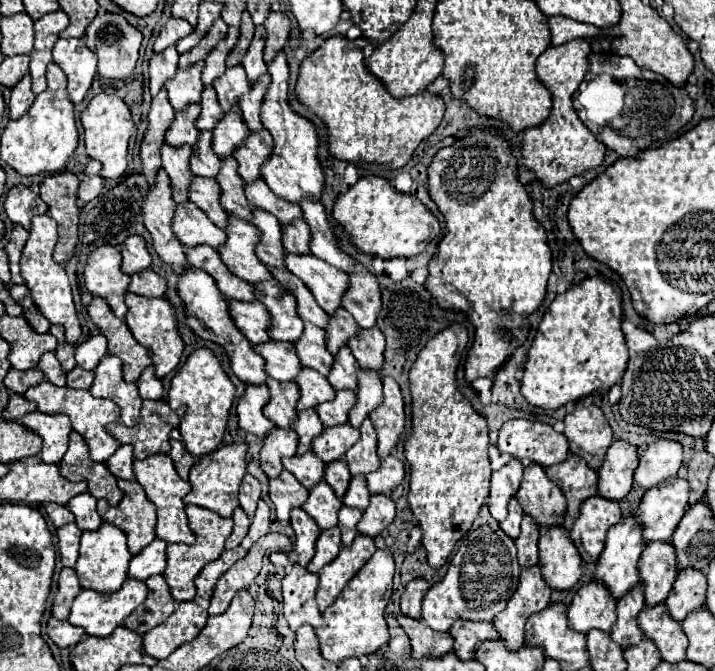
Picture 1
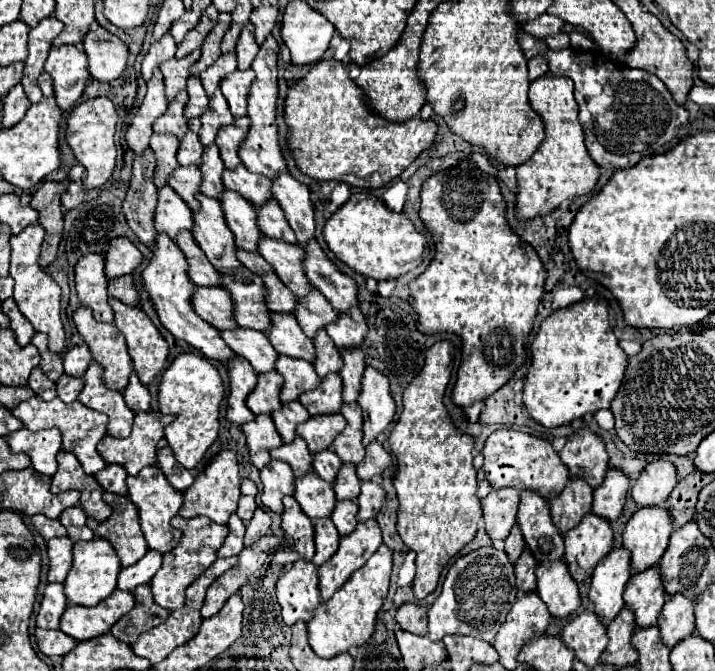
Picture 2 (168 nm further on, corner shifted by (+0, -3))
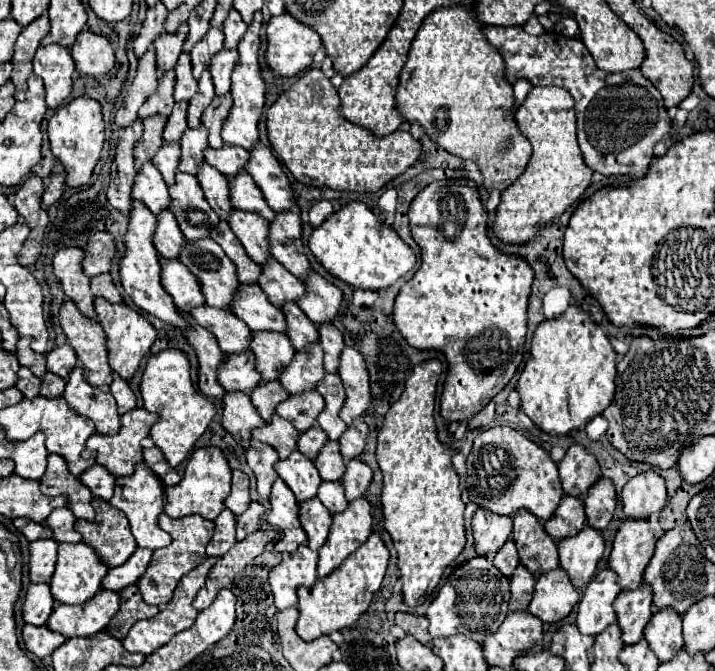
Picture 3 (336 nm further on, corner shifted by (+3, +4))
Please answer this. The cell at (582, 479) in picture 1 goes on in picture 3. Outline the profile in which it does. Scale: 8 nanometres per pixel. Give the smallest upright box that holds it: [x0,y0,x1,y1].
[544,494,586,540]

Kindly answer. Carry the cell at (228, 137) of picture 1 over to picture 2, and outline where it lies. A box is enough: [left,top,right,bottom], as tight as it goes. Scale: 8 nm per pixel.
[199,91,233,145]

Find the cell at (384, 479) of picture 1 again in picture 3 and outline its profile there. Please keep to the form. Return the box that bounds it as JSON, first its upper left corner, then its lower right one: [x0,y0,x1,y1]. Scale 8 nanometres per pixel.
[338,420,368,460]

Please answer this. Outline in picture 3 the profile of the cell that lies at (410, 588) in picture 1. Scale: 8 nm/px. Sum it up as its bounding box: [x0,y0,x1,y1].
[396,612,430,644]

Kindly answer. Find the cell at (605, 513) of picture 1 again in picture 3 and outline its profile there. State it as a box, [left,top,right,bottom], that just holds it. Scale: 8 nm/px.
[558,524,604,588]

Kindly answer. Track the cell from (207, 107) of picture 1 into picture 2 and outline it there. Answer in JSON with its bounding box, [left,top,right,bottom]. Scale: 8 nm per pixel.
[183,75,209,119]

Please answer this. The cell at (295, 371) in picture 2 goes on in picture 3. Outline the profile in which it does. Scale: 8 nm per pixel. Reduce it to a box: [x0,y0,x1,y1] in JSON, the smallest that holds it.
[250,332,296,382]

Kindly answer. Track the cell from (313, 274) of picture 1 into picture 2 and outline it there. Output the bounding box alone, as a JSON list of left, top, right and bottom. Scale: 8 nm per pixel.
[259,235,313,297]

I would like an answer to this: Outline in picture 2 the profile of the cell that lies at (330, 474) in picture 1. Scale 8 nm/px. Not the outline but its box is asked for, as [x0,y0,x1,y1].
[311,449,341,483]

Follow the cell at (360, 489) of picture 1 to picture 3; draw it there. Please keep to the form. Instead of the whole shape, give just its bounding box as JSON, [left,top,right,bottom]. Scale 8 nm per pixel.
[314,442,346,482]

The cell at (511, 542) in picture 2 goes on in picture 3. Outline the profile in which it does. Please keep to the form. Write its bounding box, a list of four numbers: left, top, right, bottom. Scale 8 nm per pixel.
[494,540,518,578]

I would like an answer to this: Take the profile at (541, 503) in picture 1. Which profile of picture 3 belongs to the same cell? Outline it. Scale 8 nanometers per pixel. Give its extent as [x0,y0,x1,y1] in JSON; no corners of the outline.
[512,510,558,576]

